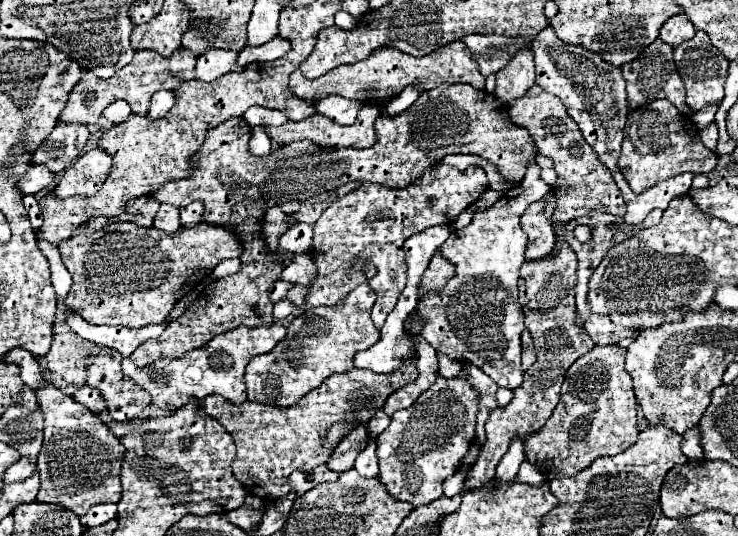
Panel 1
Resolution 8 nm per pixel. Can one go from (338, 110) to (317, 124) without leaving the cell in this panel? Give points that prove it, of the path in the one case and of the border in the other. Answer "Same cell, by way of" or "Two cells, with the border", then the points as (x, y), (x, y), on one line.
Two cells, with the border (316, 113), (326, 115), (328, 118), (330, 118), (330, 120), (333, 120), (337, 123), (343, 125), (352, 125), (356, 121), (358, 112), (365, 105)

